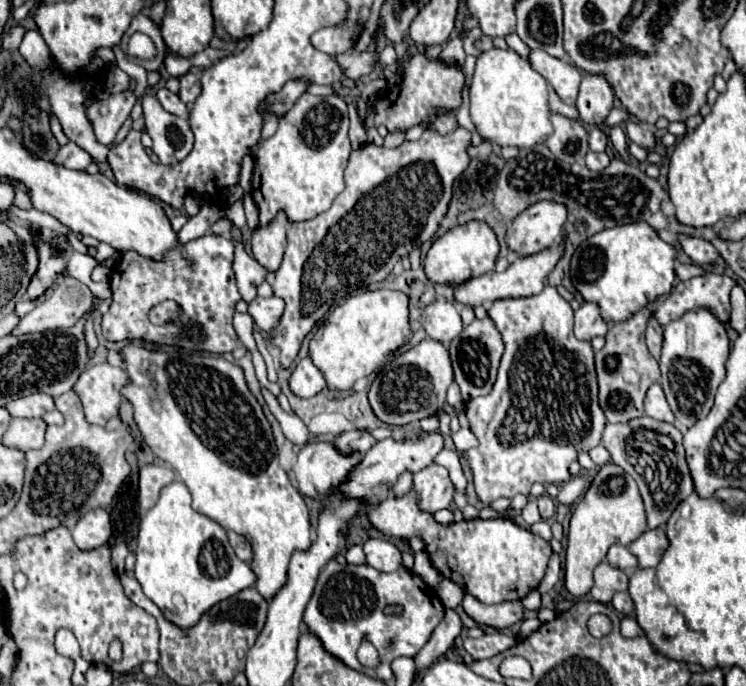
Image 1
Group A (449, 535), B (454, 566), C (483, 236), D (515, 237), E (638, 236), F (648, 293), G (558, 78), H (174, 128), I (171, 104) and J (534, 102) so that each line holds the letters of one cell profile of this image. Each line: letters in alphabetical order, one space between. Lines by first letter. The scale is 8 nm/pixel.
A B
C
D
E F
G
H
I
J

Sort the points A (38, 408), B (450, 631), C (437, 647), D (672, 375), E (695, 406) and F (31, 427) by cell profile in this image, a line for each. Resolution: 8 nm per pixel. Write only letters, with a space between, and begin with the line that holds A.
A
B C
D E
F

